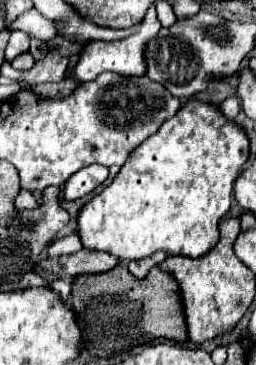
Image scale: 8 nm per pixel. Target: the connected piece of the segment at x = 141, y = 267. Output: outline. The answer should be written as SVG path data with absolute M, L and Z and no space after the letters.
M156 251L156 253L154 253L154 255L150 255L148 259L128 261L128 269L130 269L130 273L132 273L134 277L144 279L144 277L148 275L148 271L150 271L152 267L156 267L158 263L162 263L166 257L168 257L168 253L166 253L166 251Z

